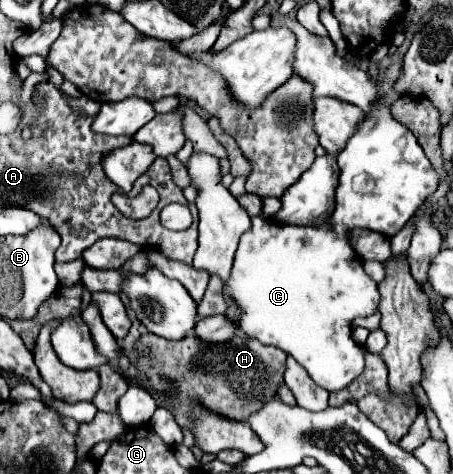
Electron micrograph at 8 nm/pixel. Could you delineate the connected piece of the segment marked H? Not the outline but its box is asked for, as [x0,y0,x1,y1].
[121,334,287,428]

